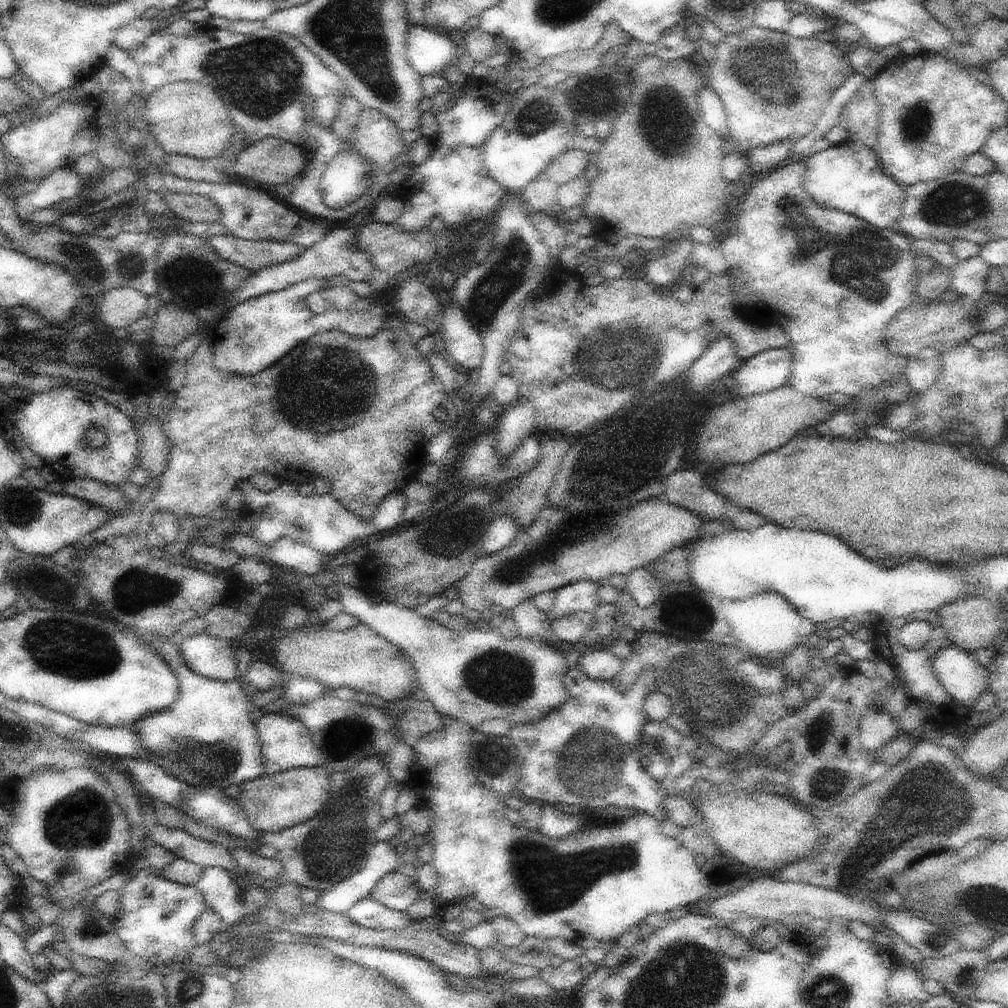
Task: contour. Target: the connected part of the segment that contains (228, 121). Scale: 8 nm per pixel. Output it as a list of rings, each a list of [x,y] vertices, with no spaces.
[[[177,81],[149,92],[145,108],[149,132],[167,154],[177,153],[208,161],[220,158],[233,142],[234,132],[238,132],[223,99],[210,86],[197,81]]]

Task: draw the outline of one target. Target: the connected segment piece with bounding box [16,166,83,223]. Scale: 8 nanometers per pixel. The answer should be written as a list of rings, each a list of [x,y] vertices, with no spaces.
[[[73,166],[56,170],[48,179],[45,179],[39,184],[37,190],[18,198],[16,204],[18,217],[25,223],[30,223],[33,220],[32,214],[35,214],[41,209],[52,207],[57,202],[70,200],[76,197],[82,190],[83,178],[80,172],[74,172]]]

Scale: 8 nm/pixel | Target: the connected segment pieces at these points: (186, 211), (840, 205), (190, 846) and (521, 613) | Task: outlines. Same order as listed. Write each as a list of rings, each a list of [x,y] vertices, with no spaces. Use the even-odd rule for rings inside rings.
[[[162,186],[160,194],[164,196],[175,216],[182,220],[206,225],[221,220],[222,210],[210,198],[196,194],[178,195],[177,193],[170,193],[165,186]]]
[[[846,142],[806,157],[806,191],[816,203],[856,216],[880,229],[897,228],[905,204],[904,186],[886,174],[872,148]]]
[[[158,825],[151,829],[148,841],[170,850],[176,859],[182,858],[206,869],[221,867],[230,872],[239,871],[239,866],[224,846],[207,842],[179,829]]]
[[[529,599],[510,612],[515,622],[515,632],[525,638],[540,638],[548,641],[566,655],[574,649],[571,643],[561,642],[550,629],[550,616],[540,611]]]

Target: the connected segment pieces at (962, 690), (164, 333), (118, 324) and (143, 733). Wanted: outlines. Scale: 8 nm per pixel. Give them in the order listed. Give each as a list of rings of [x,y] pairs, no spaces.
[[[955,645],[940,648],[931,659],[941,686],[952,699],[974,711],[976,700],[989,693],[989,673],[971,654]]]
[[[161,302],[152,329],[151,341],[157,346],[177,349],[183,341],[194,336],[201,323],[194,312],[182,309],[173,303]]]
[[[131,287],[114,288],[97,303],[97,318],[110,328],[127,328],[145,316],[148,297]]]
[[[150,638],[154,649],[167,661],[180,684],[180,695],[171,708],[144,718],[136,729],[142,743],[153,754],[150,762],[182,783],[218,786],[246,783],[264,773],[256,724],[256,708],[244,694],[241,679],[216,681],[193,672],[182,659],[178,639]]]

